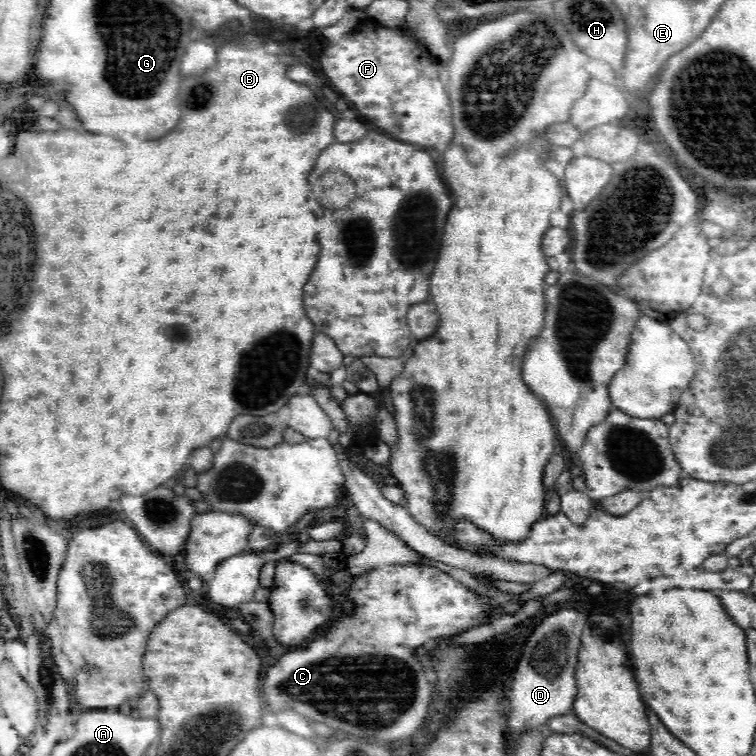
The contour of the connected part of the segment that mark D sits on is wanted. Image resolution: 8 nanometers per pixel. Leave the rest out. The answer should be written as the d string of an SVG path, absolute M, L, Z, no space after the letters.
M559 609L554 613L550 613L534 629L524 646L511 680L509 728L512 729L512 732L518 733L519 730L534 728L537 724L546 723L552 716L573 713L572 704L574 704L577 694L578 650L587 620L586 615L577 609Z

